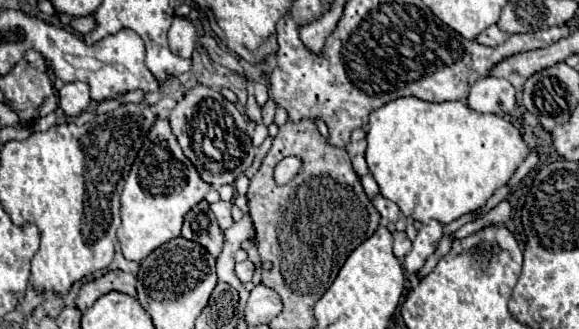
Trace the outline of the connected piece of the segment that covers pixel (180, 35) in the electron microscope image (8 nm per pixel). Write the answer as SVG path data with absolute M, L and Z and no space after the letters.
M174 17L170 29L168 29L168 45L172 49L172 53L176 53L178 57L190 59L192 51L196 47L196 29L194 25L186 19L186 17Z

